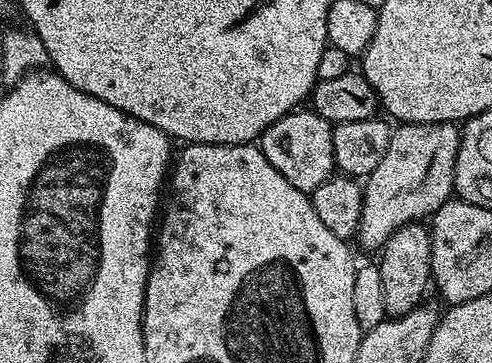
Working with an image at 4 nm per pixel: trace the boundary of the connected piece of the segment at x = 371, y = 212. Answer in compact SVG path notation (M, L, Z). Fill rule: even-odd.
M452 121L422 125L398 124L379 167L375 167L375 171L364 178L361 190L363 211L357 228L356 244L379 251L399 227L432 218L437 209L454 196L455 159L460 142L461 129Z

